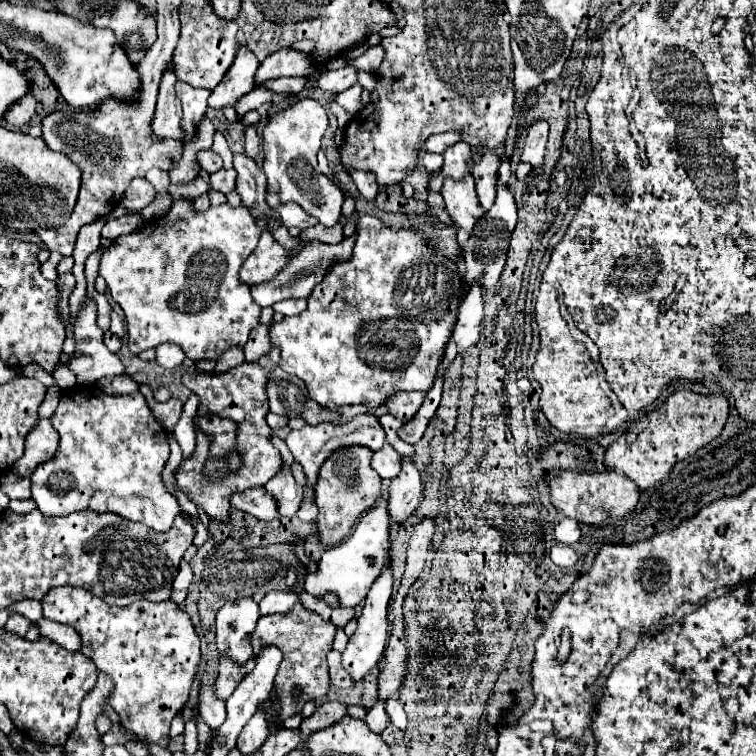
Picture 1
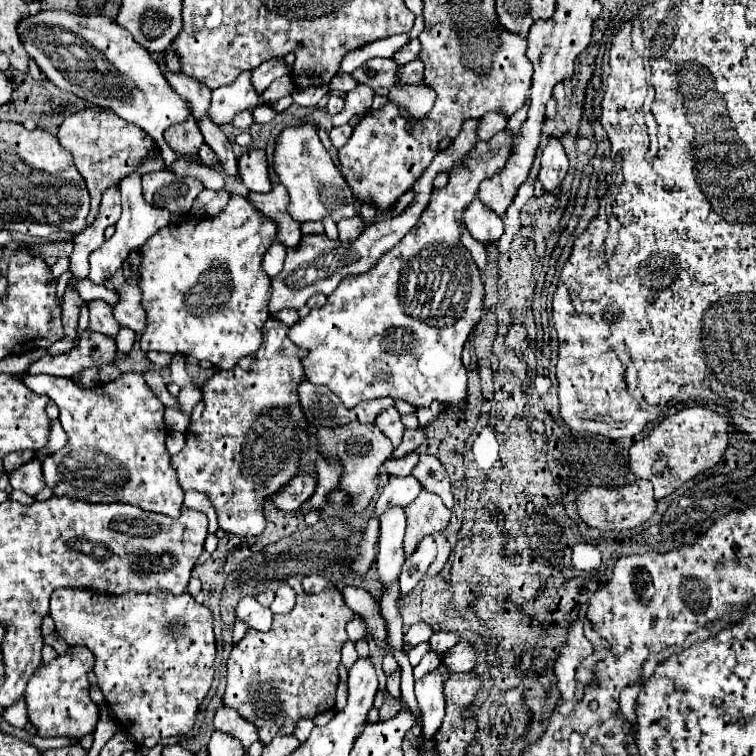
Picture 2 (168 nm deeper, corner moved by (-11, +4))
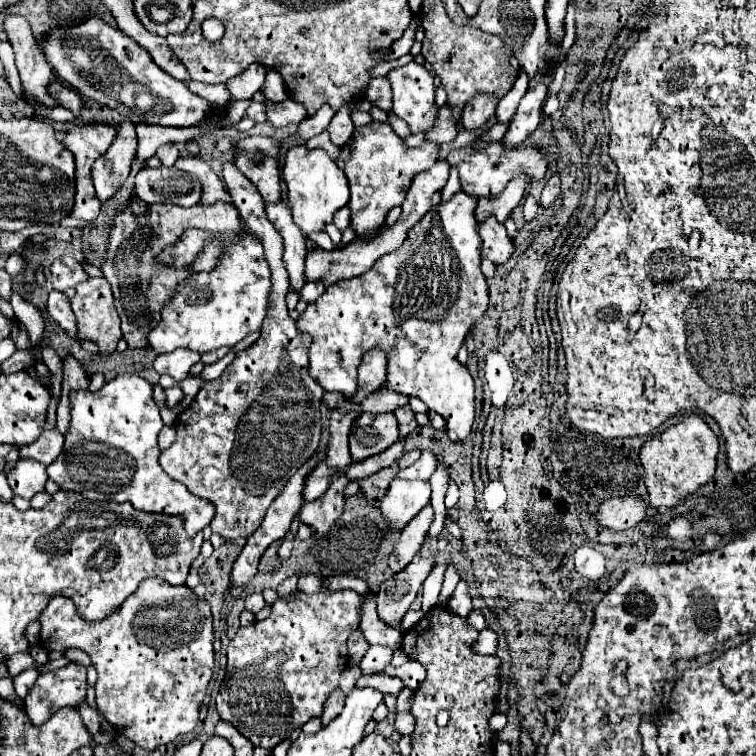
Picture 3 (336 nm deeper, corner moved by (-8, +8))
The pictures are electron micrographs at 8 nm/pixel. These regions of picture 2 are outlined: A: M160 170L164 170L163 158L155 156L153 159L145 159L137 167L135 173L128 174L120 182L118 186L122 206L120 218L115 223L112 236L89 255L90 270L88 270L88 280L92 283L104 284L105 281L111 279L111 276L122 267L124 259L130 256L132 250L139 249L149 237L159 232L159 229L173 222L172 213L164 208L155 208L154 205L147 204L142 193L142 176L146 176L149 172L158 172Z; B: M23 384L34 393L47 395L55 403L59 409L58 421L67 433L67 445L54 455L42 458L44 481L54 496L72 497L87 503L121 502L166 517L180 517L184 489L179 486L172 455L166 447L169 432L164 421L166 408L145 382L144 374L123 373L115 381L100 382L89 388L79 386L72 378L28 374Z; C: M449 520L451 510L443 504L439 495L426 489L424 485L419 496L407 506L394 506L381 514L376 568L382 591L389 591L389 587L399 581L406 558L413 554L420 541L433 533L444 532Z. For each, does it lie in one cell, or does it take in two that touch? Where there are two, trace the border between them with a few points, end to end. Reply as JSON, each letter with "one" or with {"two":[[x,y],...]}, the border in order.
{"A":"one","B":"one","C":{"two":[[404,508],[405,531],[403,535],[403,551],[406,557]]}}

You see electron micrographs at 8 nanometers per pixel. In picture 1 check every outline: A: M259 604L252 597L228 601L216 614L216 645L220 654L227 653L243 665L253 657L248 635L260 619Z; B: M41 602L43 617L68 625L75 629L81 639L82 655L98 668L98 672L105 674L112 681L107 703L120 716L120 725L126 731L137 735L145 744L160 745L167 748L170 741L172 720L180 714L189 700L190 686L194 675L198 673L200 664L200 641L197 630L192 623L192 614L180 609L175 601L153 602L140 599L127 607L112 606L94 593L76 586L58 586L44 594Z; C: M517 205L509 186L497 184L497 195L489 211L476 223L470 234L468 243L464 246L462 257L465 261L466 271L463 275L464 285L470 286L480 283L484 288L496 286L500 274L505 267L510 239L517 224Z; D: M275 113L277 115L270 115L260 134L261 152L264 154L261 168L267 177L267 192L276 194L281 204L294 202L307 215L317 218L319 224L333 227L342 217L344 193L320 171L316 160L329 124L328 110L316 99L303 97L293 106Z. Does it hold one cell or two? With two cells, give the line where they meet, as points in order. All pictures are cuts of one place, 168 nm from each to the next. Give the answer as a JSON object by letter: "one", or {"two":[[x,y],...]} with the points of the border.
{"A":"one","B":"one","C":"one","D":"one"}

